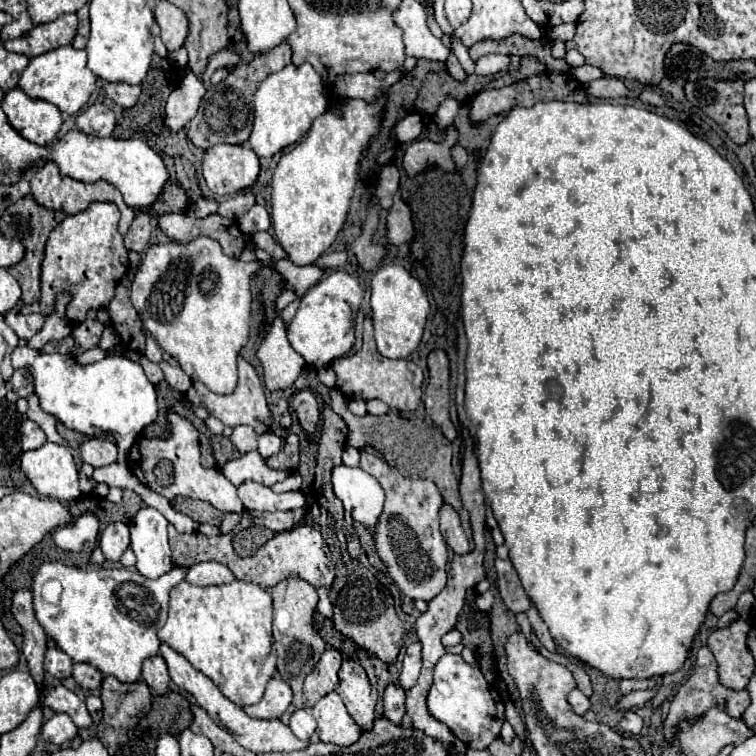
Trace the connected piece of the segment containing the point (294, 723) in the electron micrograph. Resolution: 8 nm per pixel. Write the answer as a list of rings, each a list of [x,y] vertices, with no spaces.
[[[296,709],[296,711],[292,713],[292,717],[290,717],[290,725],[288,725],[288,727],[292,729],[292,733],[294,733],[298,739],[310,741],[312,733],[316,731],[316,721],[314,721],[312,713],[308,713],[306,709]]]

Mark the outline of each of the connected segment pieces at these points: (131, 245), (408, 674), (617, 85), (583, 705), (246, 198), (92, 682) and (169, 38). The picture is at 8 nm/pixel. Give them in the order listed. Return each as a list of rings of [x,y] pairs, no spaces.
[[[140,211],[136,215],[136,219],[132,221],[126,237],[124,237],[124,243],[126,243],[126,249],[130,251],[138,251],[142,253],[150,241],[150,233],[152,233],[152,225],[150,225],[150,211]]]
[[[412,643],[406,649],[406,657],[404,657],[404,665],[402,665],[402,673],[398,677],[398,685],[408,691],[416,685],[418,675],[420,675],[420,667],[422,667],[422,647],[420,643]]]
[[[608,75],[598,79],[598,81],[592,81],[592,83],[584,85],[584,91],[588,95],[600,97],[600,99],[614,99],[614,97],[626,97],[628,95],[626,85],[620,79],[608,77]]]
[[[572,689],[568,693],[568,703],[574,709],[574,713],[578,713],[578,715],[584,715],[590,709],[590,699],[580,689]]]
[[[244,191],[238,193],[226,201],[218,203],[218,215],[226,217],[226,219],[236,219],[240,215],[244,215],[250,207],[254,205],[254,193],[252,191]]]
[[[76,663],[74,671],[72,671],[72,677],[84,689],[98,689],[100,683],[102,683],[102,673],[88,663]]]
[[[160,1],[154,9],[154,17],[156,17],[156,23],[160,25],[160,31],[162,31],[160,37],[164,45],[170,51],[182,47],[188,37],[188,19],[184,11],[168,1]]]

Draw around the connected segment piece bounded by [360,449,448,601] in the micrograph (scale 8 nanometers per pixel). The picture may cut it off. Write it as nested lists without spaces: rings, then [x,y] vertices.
[[[360,449],[360,469],[374,475],[384,489],[386,501],[382,515],[374,527],[376,555],[388,569],[392,581],[410,599],[434,599],[446,585],[448,547],[438,529],[438,511],[442,507],[442,495],[432,481],[406,479],[394,467],[390,467],[378,455]]]

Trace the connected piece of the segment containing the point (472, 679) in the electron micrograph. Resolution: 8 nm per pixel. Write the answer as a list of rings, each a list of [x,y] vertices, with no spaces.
[[[452,653],[442,655],[434,669],[434,685],[428,693],[428,713],[444,723],[470,749],[486,749],[500,735],[504,723],[504,703],[496,689],[484,679],[480,669]]]

